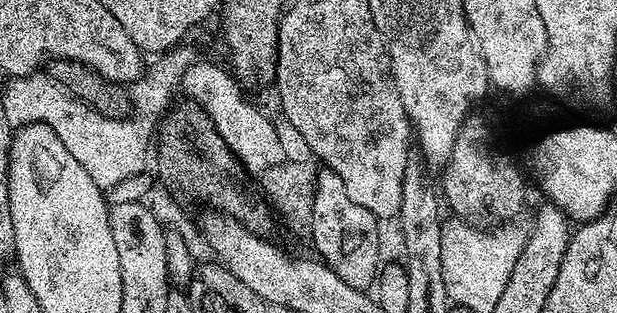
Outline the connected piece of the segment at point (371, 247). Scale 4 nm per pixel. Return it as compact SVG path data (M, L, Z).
M328 169L318 170L311 243L318 251L316 254L320 262L326 263L336 275L343 277L347 285L364 292L368 292L378 282L379 268L383 263L379 253L377 223L376 215L347 197L347 185L343 185L335 172Z

